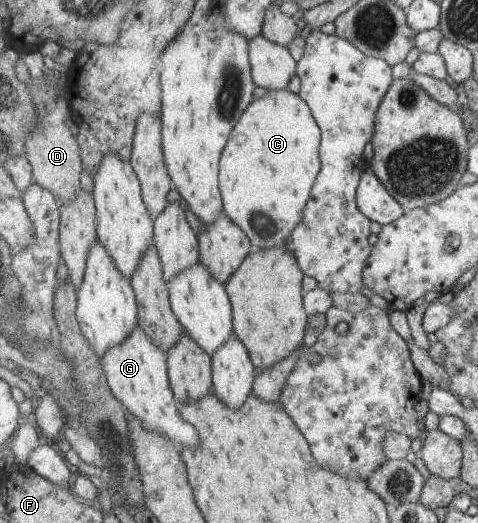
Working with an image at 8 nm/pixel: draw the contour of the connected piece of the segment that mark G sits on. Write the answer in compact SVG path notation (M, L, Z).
M141 324L135 326L129 338L107 350L102 360L109 386L130 417L137 416L149 432L165 434L179 445L192 446L199 442L198 429L183 418L179 402L175 400L168 372L168 353L153 342Z

